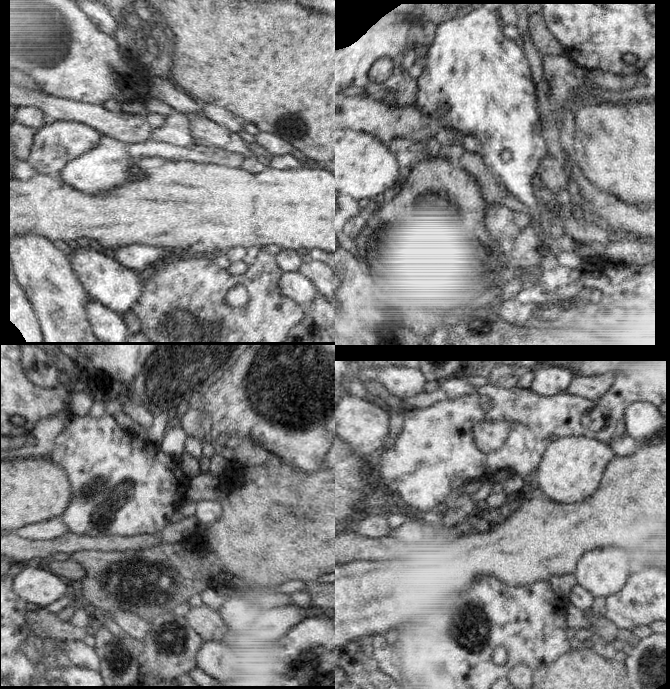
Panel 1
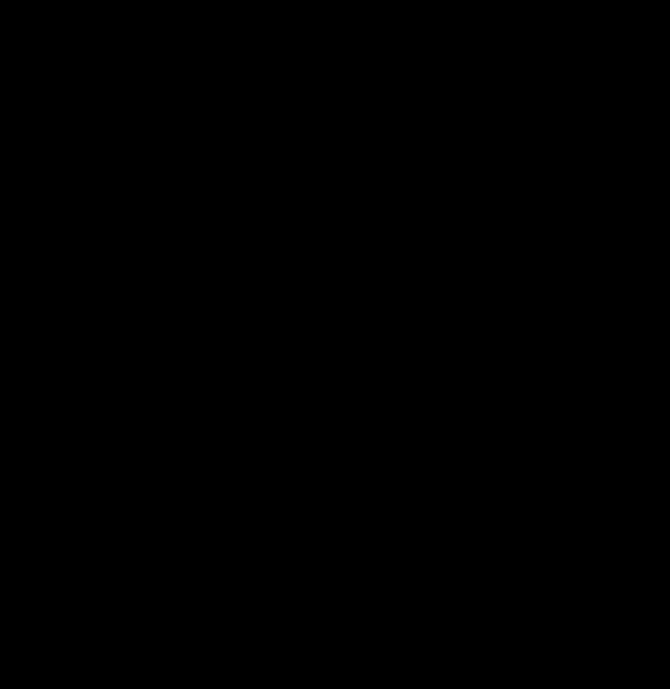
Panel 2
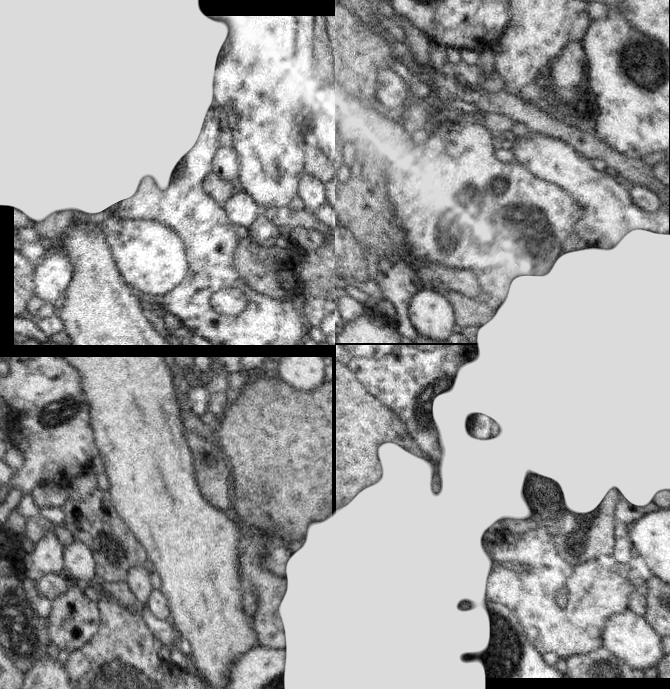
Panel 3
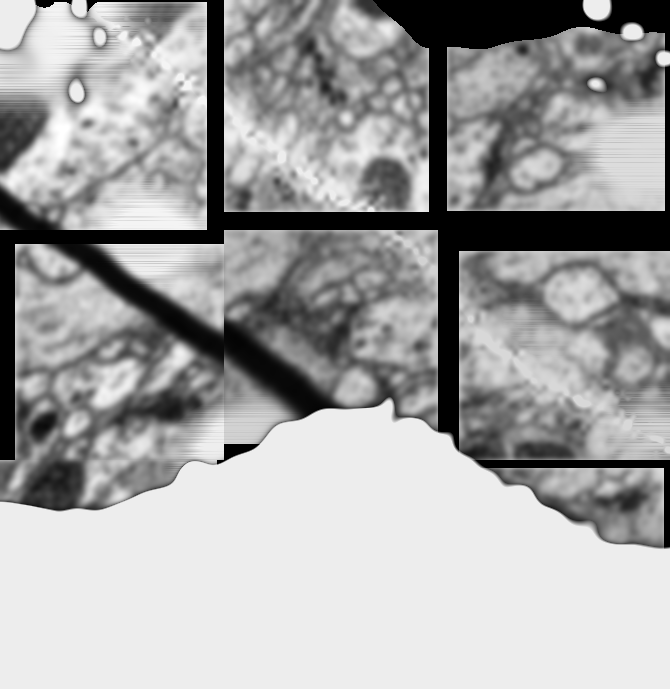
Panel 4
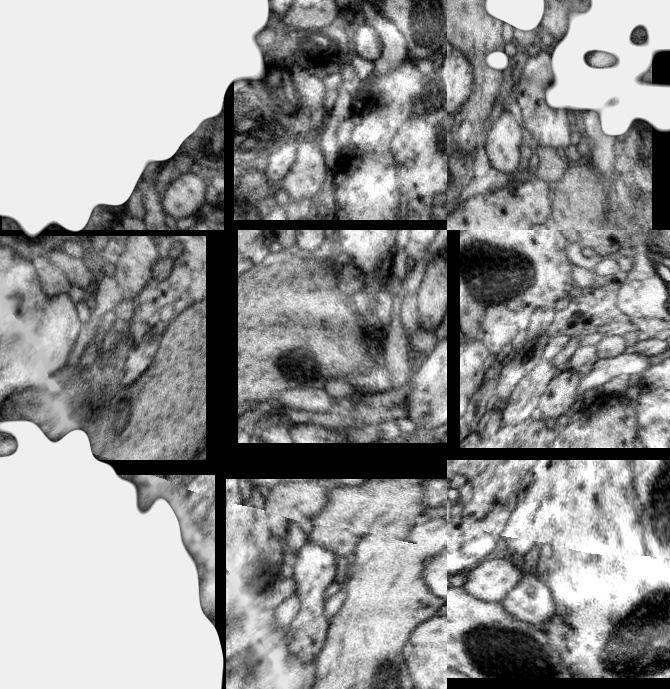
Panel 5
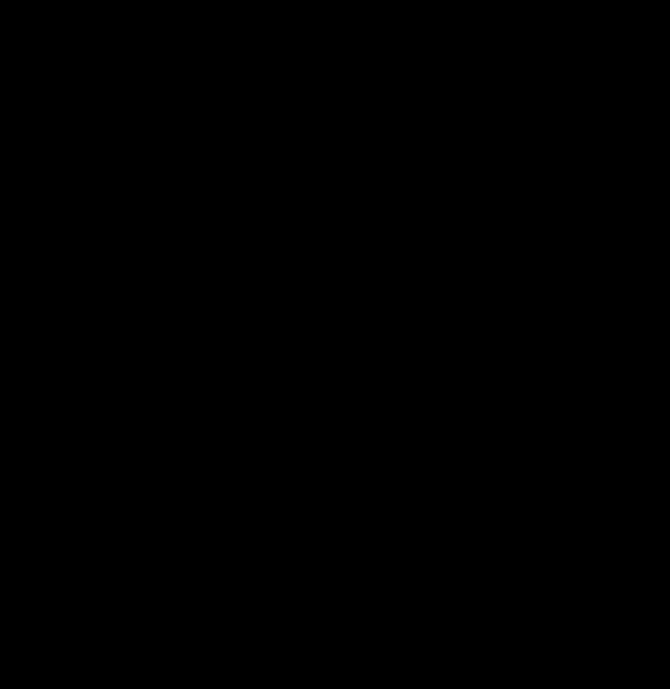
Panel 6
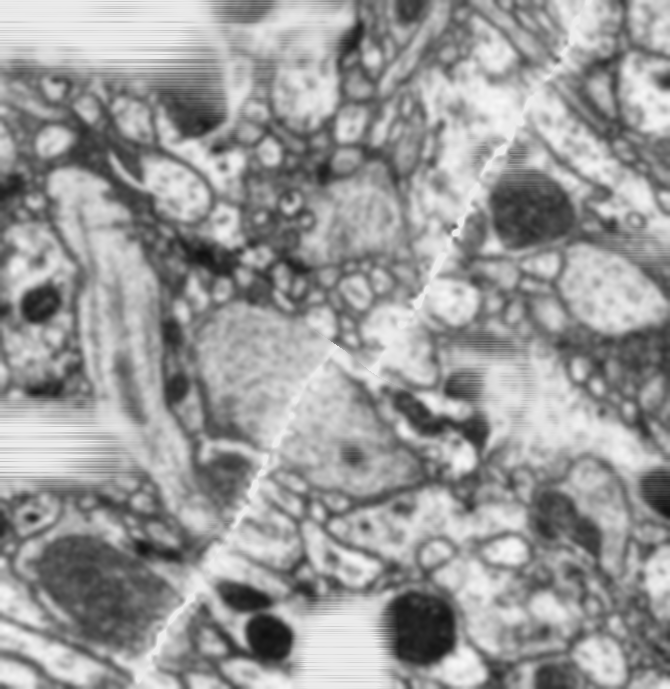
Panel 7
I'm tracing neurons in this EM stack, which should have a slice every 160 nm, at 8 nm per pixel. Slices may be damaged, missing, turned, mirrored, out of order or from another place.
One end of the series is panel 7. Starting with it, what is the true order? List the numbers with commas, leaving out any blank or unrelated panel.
7, 3, 1, 4, 5

